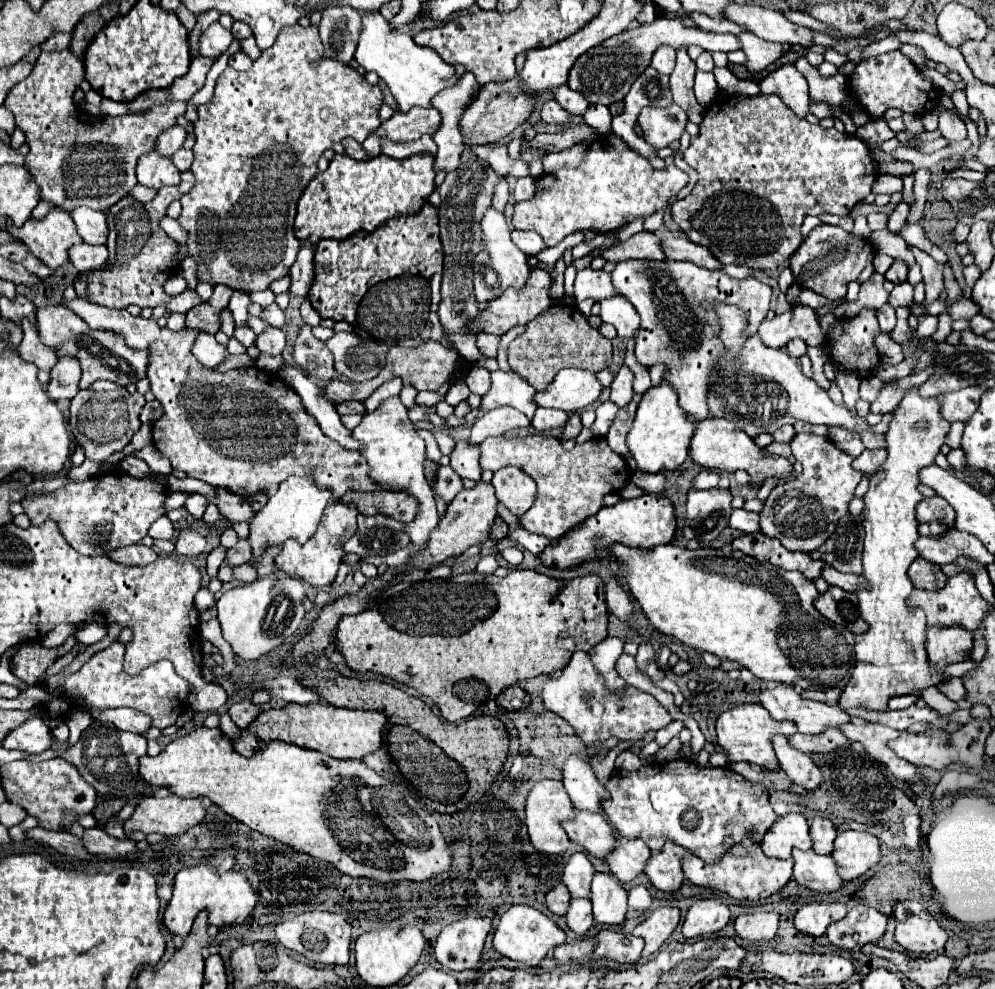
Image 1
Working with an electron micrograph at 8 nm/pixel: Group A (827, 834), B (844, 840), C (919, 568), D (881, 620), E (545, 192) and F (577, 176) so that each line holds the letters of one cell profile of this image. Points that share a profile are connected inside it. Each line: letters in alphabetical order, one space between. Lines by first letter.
A
B
C
D
E F

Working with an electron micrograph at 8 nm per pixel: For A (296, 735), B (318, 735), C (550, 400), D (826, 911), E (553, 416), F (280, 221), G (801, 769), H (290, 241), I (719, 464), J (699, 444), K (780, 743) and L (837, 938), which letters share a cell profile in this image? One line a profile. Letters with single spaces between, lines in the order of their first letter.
A B
C
D
E
F H
G K
I J
L

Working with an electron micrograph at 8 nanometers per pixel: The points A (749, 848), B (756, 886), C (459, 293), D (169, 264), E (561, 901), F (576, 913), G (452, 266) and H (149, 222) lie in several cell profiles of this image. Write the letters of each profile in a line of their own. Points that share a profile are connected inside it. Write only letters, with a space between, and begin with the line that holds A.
A B
C G
D H
E
F

